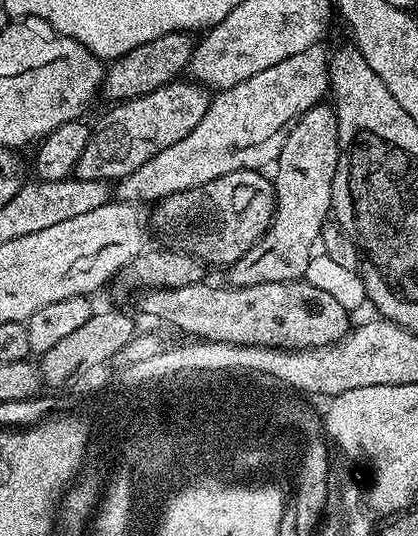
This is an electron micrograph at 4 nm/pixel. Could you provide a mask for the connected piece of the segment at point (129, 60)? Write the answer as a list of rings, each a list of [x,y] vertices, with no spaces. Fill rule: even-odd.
[[[170,31],[153,41],[145,41],[145,45],[137,45],[137,49],[110,62],[104,72],[102,94],[111,99],[110,102],[120,103],[153,93],[166,83],[176,82],[188,70],[196,44],[196,40],[188,32]]]

